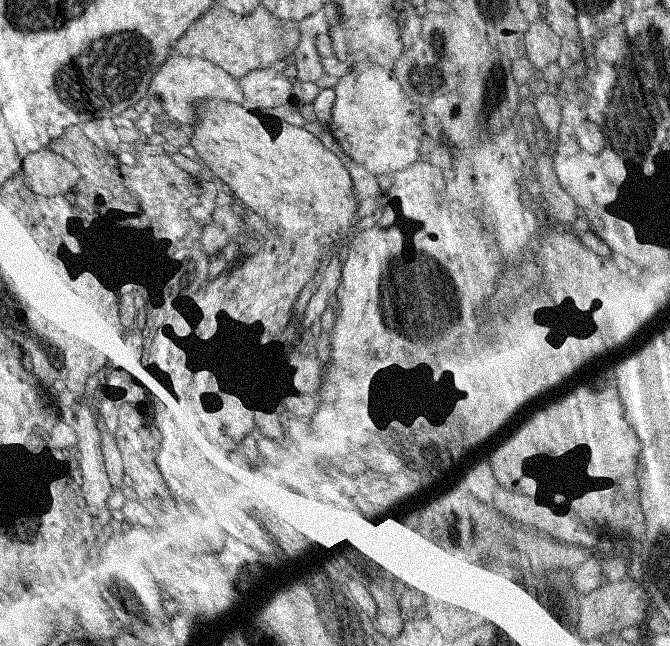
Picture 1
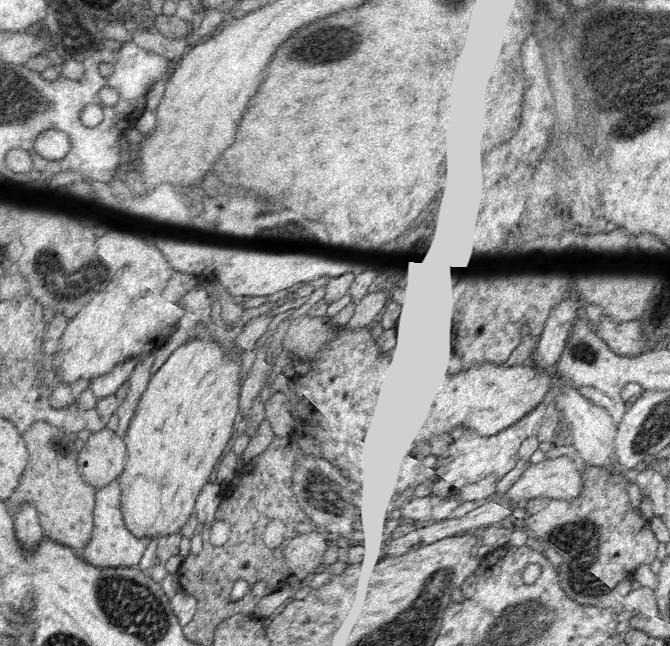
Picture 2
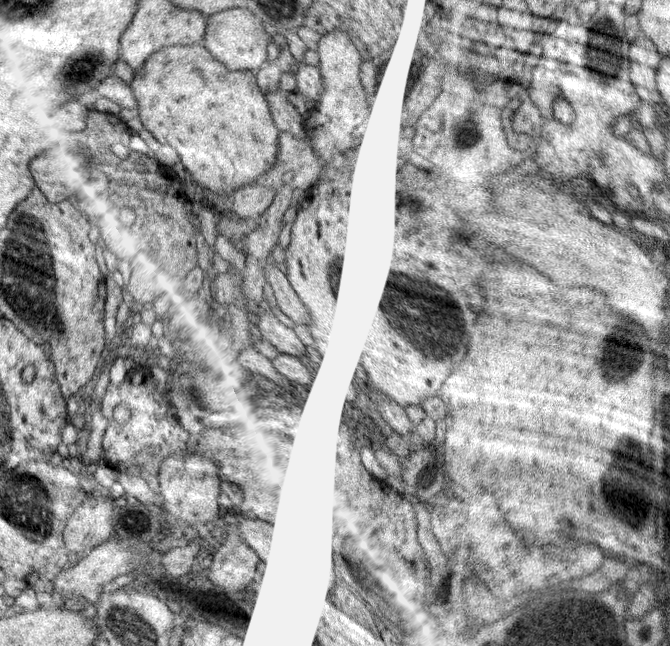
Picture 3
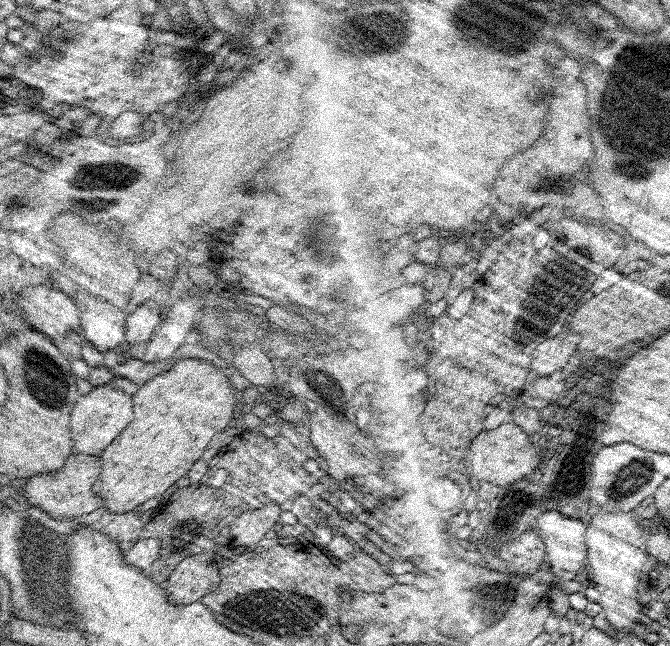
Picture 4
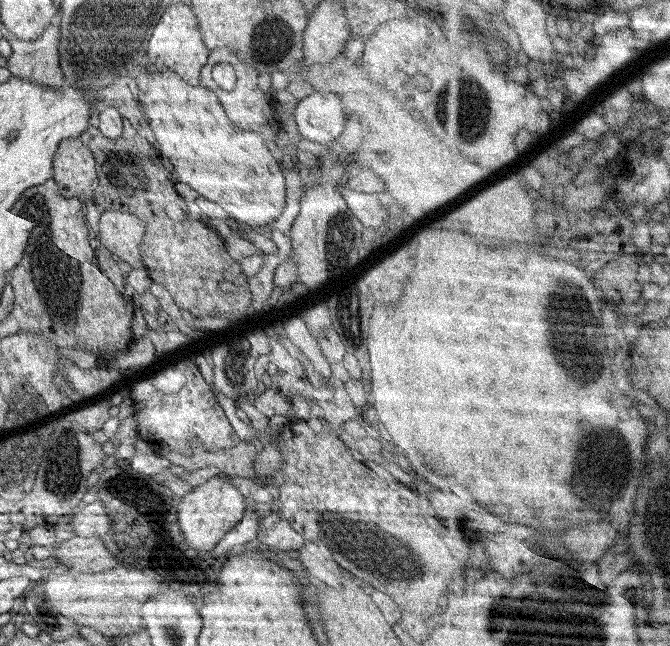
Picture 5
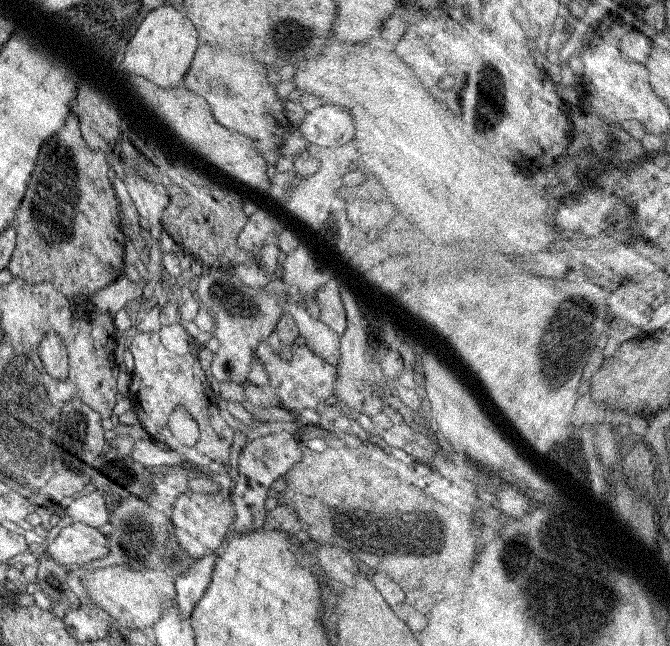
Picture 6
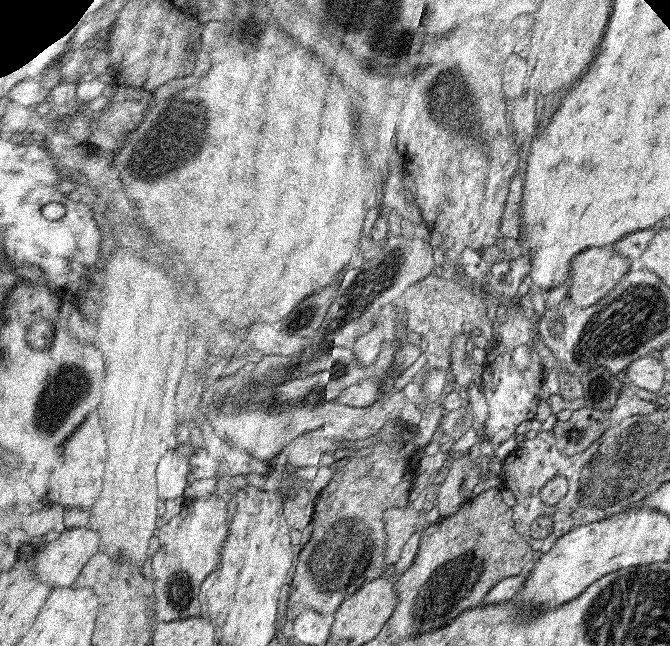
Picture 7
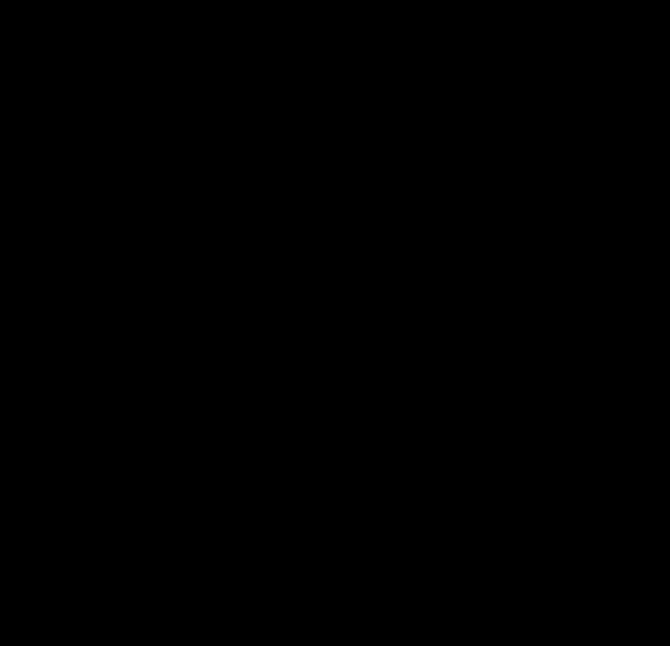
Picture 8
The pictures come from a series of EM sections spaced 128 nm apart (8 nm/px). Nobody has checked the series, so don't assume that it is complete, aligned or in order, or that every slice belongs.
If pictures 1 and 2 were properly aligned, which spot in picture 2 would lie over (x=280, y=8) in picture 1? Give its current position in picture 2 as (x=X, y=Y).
(x=26, y=467)

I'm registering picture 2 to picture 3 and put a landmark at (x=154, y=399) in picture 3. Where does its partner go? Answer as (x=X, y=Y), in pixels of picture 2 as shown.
(x=439, y=452)

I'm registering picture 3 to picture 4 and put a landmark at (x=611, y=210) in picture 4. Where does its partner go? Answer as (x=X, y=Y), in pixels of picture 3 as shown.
(x=447, y=631)

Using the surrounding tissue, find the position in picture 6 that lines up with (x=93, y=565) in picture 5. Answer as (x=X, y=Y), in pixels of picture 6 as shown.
(x=101, y=547)

